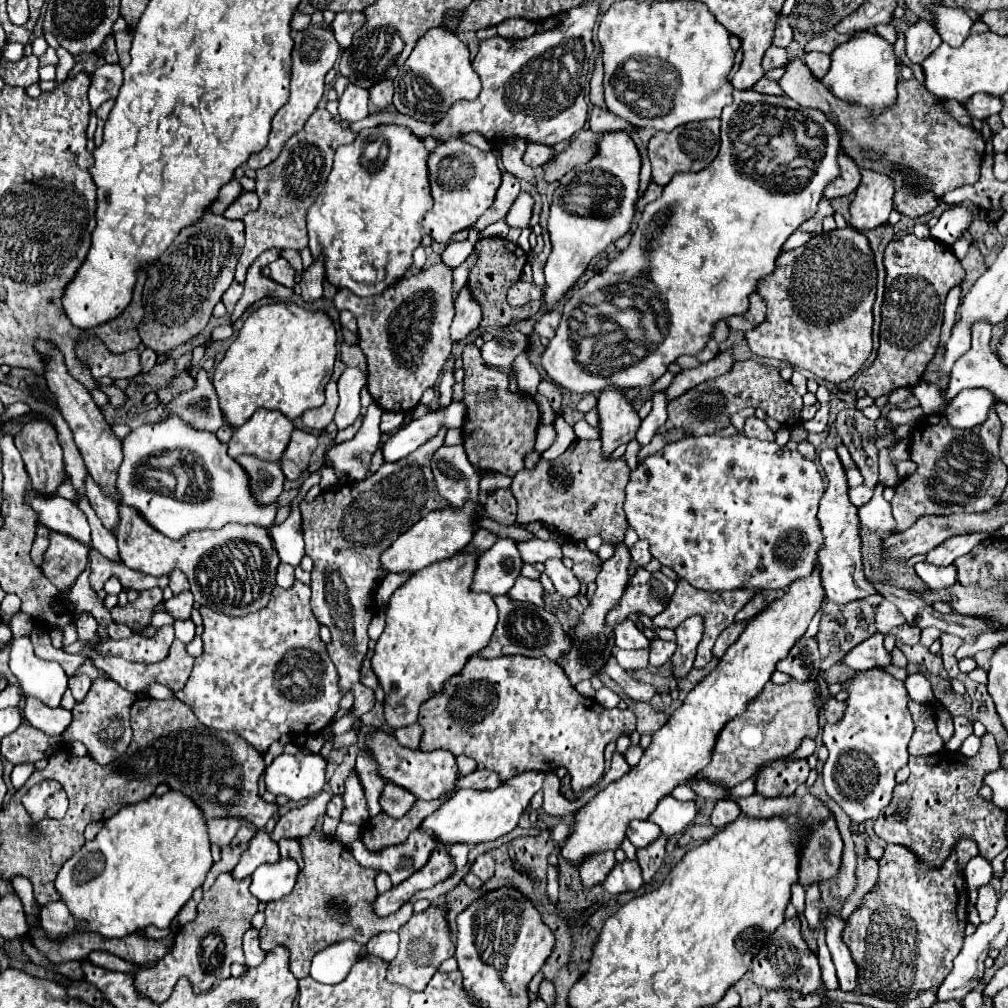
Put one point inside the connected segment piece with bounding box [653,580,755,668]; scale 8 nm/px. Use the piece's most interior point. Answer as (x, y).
(718, 608)

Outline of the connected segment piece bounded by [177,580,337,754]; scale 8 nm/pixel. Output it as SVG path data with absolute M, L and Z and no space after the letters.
M295 580L293 588L289 590L283 590L283 588L275 588L273 594L271 594L271 600L269 604L255 612L255 614L247 614L243 618L231 618L231 616L225 616L223 612L215 612L211 608L199 608L201 616L203 616L203 654L199 658L195 658L195 666L193 666L193 672L191 672L191 678L187 680L185 688L181 692L177 692L177 698L181 702L187 702L193 706L197 718L209 726L209 728L215 728L215 730L237 730L249 744L253 744L261 754L273 744L277 742L283 734L313 734L315 732L315 724L317 724L317 684L337 684L337 672L335 672L335 666L331 664L329 660L329 654L325 650L325 644L323 640L319 638L319 622L315 620L313 612L311 612L311 606L309 606L309 600L311 600L311 588L307 584L301 584L299 580Z

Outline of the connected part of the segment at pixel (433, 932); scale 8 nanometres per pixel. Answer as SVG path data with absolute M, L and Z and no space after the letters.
M431 906L421 914L413 914L411 920L399 930L399 938L399 954L393 962L389 962L387 980L411 988L411 992L421 992L429 984L431 976L437 972L439 964L451 958L455 952L455 944L449 936L449 926L445 922L445 908Z

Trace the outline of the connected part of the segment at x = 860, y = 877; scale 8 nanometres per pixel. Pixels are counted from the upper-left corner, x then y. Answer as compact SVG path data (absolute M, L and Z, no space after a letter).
M857 860L857 888L855 888L855 896L849 898L849 902L845 902L841 910L841 918L847 922L847 918L851 916L851 912L855 912L853 908L857 908L859 904L863 904L863 896L867 896L867 892L871 892L871 888L875 888L879 880L879 864L877 860Z

